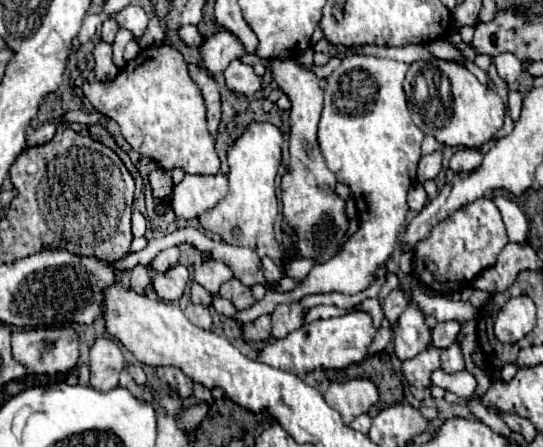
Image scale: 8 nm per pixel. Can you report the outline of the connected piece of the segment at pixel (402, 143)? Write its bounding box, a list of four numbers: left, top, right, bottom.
[235,57,425,323]

